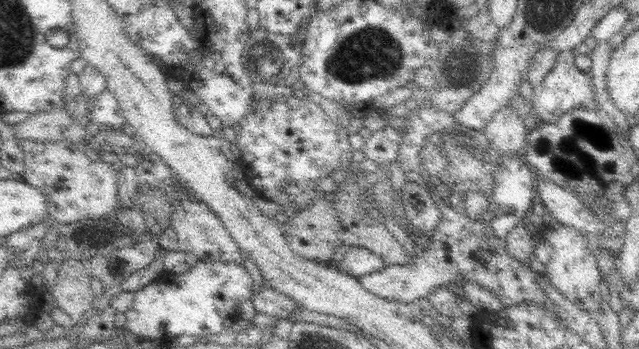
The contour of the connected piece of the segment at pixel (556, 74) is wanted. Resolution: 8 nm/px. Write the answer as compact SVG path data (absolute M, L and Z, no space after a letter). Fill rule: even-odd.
M567 50L558 54L553 70L538 84L533 93L531 105L539 123L554 123L559 117L575 107L601 112L595 97L595 88L591 73L583 72L575 66L575 50Z

